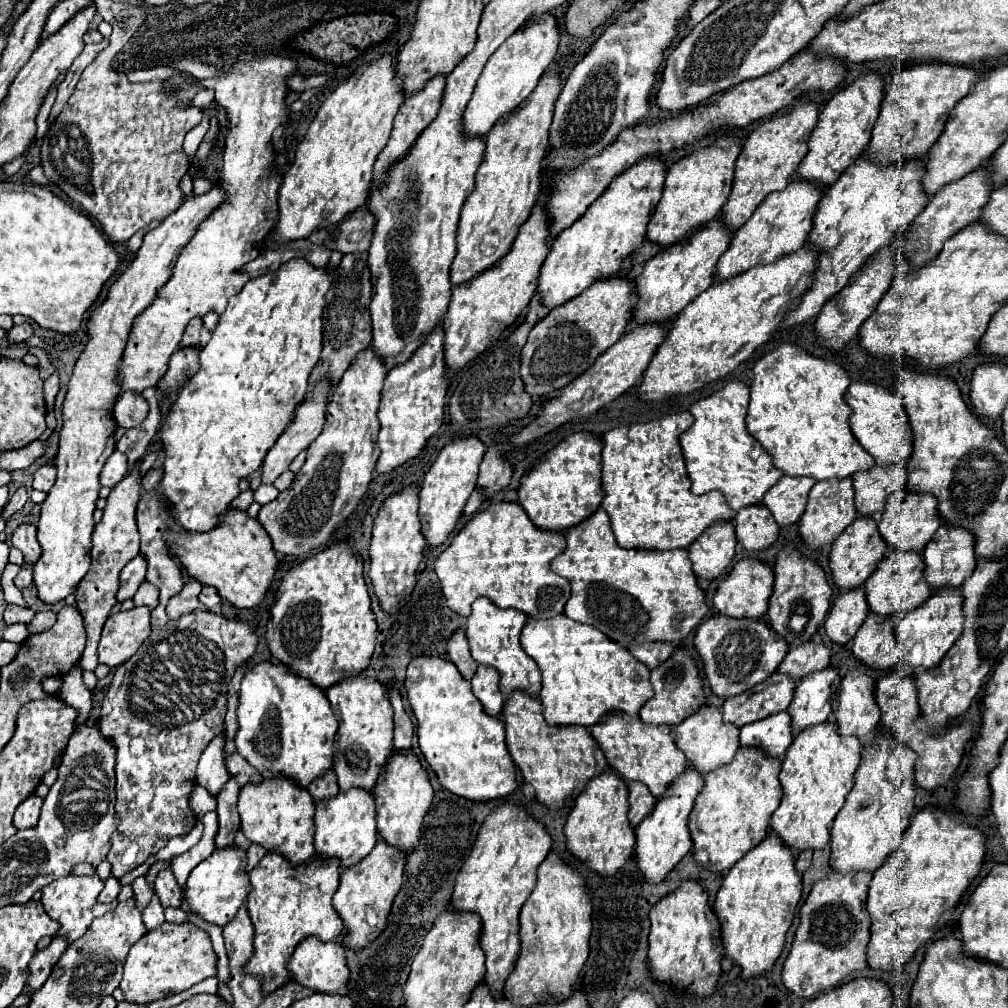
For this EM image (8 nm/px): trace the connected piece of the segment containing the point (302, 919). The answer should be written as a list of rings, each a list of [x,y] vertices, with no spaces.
[[[269,851],[249,877],[253,889],[247,897],[247,909],[255,927],[255,955],[247,965],[247,973],[263,977],[267,995],[291,979],[285,963],[301,939],[315,935],[321,941],[331,941],[341,935],[343,921],[333,907],[333,895],[339,885],[339,859],[313,857],[301,865],[291,865],[281,853]]]

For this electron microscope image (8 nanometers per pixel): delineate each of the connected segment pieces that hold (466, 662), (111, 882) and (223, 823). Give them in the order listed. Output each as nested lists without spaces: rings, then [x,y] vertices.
[[[457,629],[451,639],[447,641],[447,659],[453,661],[457,665],[457,669],[461,671],[461,675],[465,679],[471,679],[475,669],[477,669],[477,661],[471,657],[471,649],[467,645],[467,637],[463,629]]]
[[[109,877],[109,879],[105,881],[105,889],[99,893],[97,901],[99,901],[99,903],[111,903],[113,899],[117,899],[119,891],[121,891],[121,883],[119,883],[119,879]]]
[[[231,777],[217,795],[217,813],[219,813],[219,831],[215,837],[217,847],[233,845],[233,835],[239,829],[239,811],[237,811],[239,783]]]

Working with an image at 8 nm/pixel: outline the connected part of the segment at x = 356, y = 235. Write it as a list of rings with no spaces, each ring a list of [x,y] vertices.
[[[357,211],[353,219],[339,223],[339,239],[335,239],[333,249],[341,253],[365,253],[371,243],[373,221],[369,211]]]

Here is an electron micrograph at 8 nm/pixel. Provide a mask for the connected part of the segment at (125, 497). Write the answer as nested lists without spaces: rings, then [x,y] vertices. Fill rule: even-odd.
[[[143,457],[135,463],[135,467],[129,471],[125,479],[121,479],[111,495],[107,497],[107,507],[103,511],[103,519],[95,525],[93,531],[93,549],[91,549],[91,569],[87,575],[81,579],[75,599],[77,599],[77,609],[83,617],[83,625],[87,631],[87,647],[85,653],[79,661],[81,669],[95,671],[97,667],[97,643],[101,637],[101,629],[111,613],[111,609],[117,605],[117,591],[119,591],[119,575],[123,567],[139,553],[139,531],[137,531],[137,521],[135,521],[135,509],[137,503],[143,495],[143,477],[141,477],[141,467]]]

